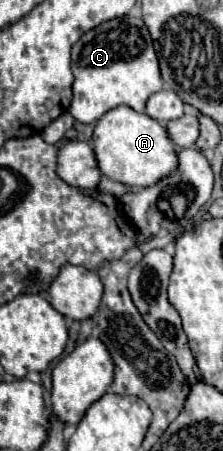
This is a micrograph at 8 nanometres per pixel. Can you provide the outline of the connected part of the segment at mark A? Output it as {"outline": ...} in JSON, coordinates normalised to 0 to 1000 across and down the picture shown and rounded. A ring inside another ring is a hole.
{"outline":[[[516,237],[480,246],[426,277],[417,308],[444,375],[471,392],[561,406],[578,415],[677,415],[731,392],[794,379],[794,330],[749,299],[731,273],[650,251],[614,251],[587,237]]]}

